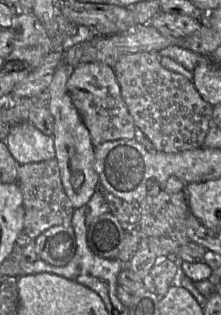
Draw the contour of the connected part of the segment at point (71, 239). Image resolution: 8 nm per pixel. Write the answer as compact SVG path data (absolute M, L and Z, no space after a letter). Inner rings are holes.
M71 225L53 226L34 239L40 260L53 266L65 266L76 251L76 240Z

